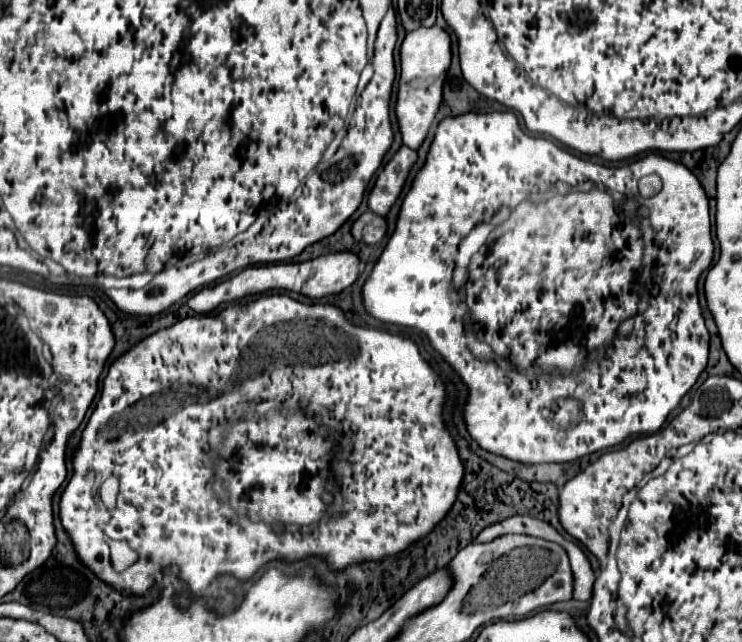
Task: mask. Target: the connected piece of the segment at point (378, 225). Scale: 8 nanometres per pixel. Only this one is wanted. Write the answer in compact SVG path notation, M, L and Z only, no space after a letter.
M367 211L355 221L351 233L357 241L365 241L365 243L373 245L373 243L379 243L385 237L387 221L385 221L385 217Z

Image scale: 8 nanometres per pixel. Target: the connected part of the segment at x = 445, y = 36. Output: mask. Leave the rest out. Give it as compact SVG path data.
M419 27L407 33L401 45L401 79L399 79L399 97L397 97L397 119L403 143L411 149L419 149L425 141L429 127L443 101L443 83L451 65L451 37L445 29Z

